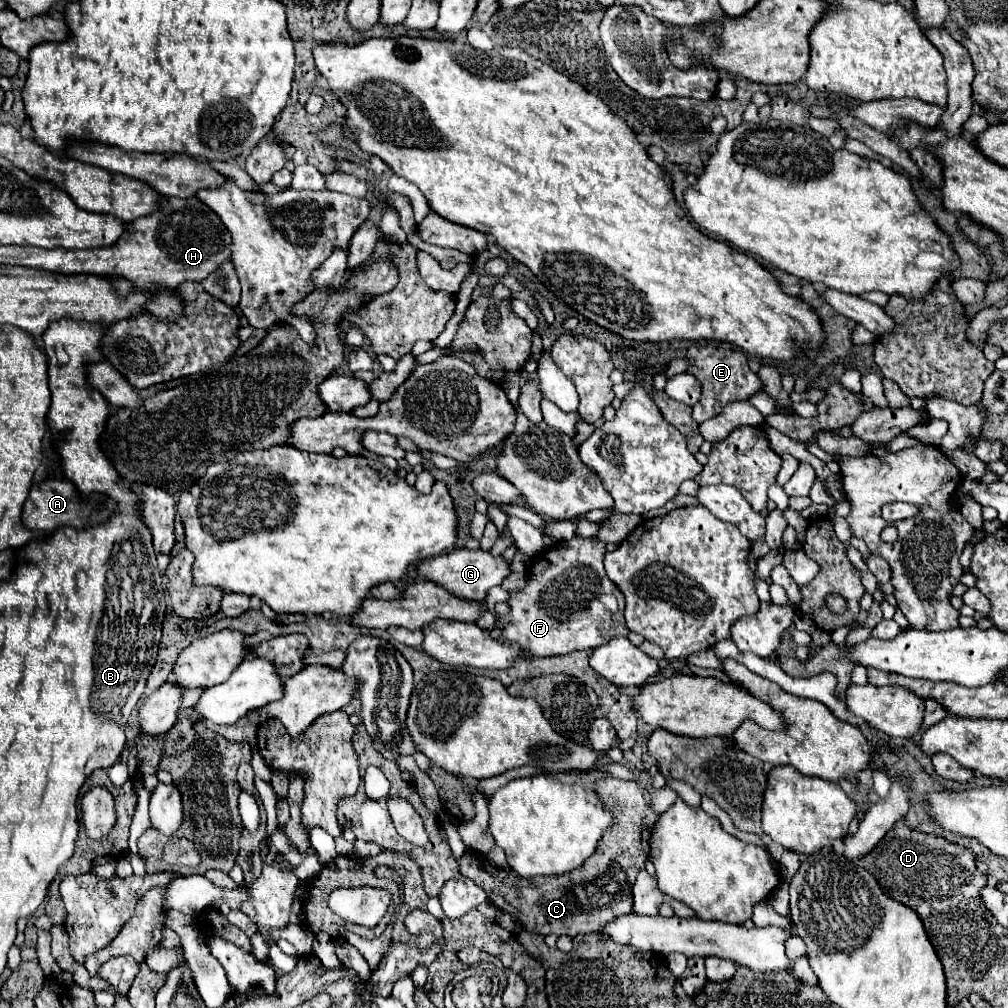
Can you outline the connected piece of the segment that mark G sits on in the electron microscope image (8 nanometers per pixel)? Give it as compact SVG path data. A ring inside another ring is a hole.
M456 548L452 552L440 554L436 558L426 558L418 566L418 574L430 582L442 584L448 592L468 598L468 600L484 600L492 586L502 584L504 578L512 574L510 562L504 556L492 556L490 550L470 550L470 548Z

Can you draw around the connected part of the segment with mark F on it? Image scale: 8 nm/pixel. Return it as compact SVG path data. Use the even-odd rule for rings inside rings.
M574 536L572 540L558 542L554 548L542 552L536 560L532 560L526 576L526 588L520 592L510 592L510 614L496 614L496 628L490 632L498 640L518 642L524 654L532 656L558 656L572 650L594 650L600 644L610 642L614 636L628 636L624 620L624 596L618 586L608 578L600 576L604 572L604 554L606 542L598 538L582 538Z

